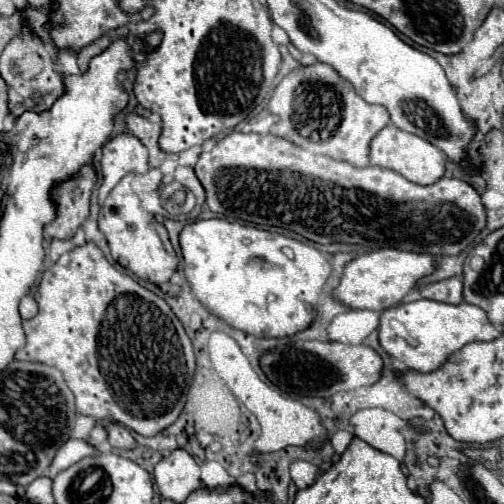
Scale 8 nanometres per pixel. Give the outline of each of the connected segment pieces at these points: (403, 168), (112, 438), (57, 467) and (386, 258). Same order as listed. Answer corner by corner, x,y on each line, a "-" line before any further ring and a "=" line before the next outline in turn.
389,121
389,125
383,131
379,131
375,135
375,139
371,141
371,165
379,165
385,169
397,171
399,175
403,175
405,179
409,179
417,185
431,185
445,175
445,155
441,153
441,149
437,149
429,141
425,141
413,133
407,133
399,127
395,127
393,121
=
107,423
105,429
107,429
109,443
111,443
115,449
133,449
133,447
135,447
135,439
133,439
131,433
127,431
127,427
123,427
123,425
119,425
119,423
=
75,439
67,441
67,443
59,449
59,453
55,455
55,461
53,461
51,467
49,467
49,479
53,479
59,471
71,467
73,463
81,461
83,457
89,457
89,455
95,455
95,453
97,453
95,447
91,447
87,441
75,441
=
379,249
373,253
365,253
351,263
345,265
345,273
341,285
333,291
333,295
351,309
373,309
383,311
391,305
403,301
403,297
421,281
423,277
435,271
435,257
427,253
411,253
399,249

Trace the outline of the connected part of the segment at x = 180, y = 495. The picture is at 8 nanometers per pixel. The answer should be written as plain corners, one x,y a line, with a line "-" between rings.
175,449
169,457
163,457
155,465
153,477
161,495
175,503
183,503
201,485
199,465
183,449

